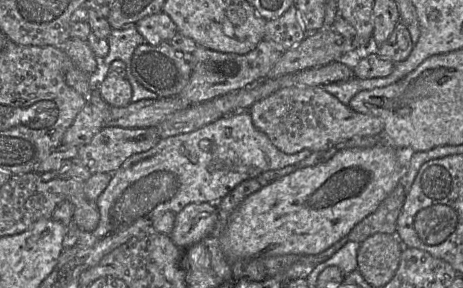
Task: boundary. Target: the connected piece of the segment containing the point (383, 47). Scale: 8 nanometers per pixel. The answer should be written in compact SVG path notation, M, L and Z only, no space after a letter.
M399 22L386 41L381 44L375 44L372 37L371 42L364 48L367 54L377 53L379 56L398 63L408 58L413 46L414 43L408 28L402 22Z

